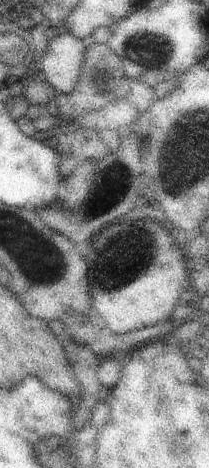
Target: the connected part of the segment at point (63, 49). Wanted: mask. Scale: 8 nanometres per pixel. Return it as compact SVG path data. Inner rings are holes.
M60 30L58 36L54 36L48 42L46 54L38 58L40 62L40 78L44 78L56 92L68 94L72 88L76 88L76 82L80 78L82 58L84 58L84 44L76 40L72 34Z

